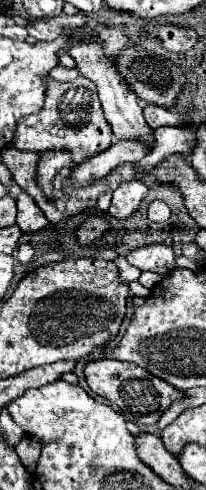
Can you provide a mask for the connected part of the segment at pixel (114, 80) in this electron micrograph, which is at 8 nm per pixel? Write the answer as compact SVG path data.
M81 43L81 45L73 47L69 51L69 55L75 59L79 73L95 83L97 93L99 93L99 99L101 99L101 105L103 105L103 111L105 111L105 119L109 121L109 125L113 129L113 135L119 141L129 141L131 139L131 141L145 143L147 147L153 147L155 137L153 137L153 129L143 119L143 113L141 113L143 111L143 103L125 85L125 81L121 79L121 75L117 73L117 69L113 65L113 61L111 59L105 59L103 49L101 49L101 43Z

